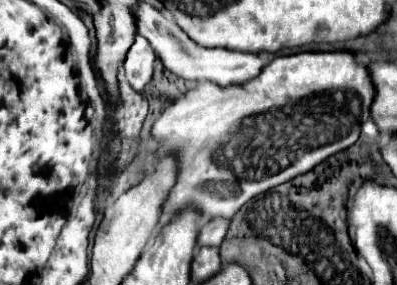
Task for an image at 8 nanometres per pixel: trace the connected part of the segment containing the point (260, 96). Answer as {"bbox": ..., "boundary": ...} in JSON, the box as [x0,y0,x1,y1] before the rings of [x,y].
{"bbox":[153,50,375,224],"boundary":[[[337,50],[337,52],[297,52],[297,54],[291,54],[291,56],[279,56],[275,58],[273,62],[269,62],[265,66],[265,72],[261,72],[261,76],[257,76],[257,80],[253,80],[253,84],[245,84],[245,88],[217,88],[217,84],[199,84],[197,88],[193,88],[191,92],[185,94],[185,98],[179,98],[175,104],[171,104],[163,114],[161,118],[153,124],[153,138],[155,140],[163,140],[165,148],[169,152],[177,152],[177,158],[179,158],[179,180],[173,188],[173,192],[169,194],[169,200],[165,202],[165,208],[163,208],[163,216],[161,216],[161,224],[165,220],[169,220],[175,212],[179,212],[181,208],[185,208],[185,204],[189,206],[195,206],[199,208],[205,218],[213,218],[213,216],[233,216],[245,202],[249,202],[251,198],[255,198],[257,194],[263,194],[283,182],[289,182],[293,180],[295,176],[299,174],[305,174],[309,170],[313,170],[317,164],[321,164],[323,160],[327,160],[329,156],[353,146],[359,138],[359,132],[361,132],[361,116],[367,114],[365,106],[369,106],[375,98],[375,86],[373,86],[373,80],[371,80],[371,74],[367,70],[367,64],[363,62],[357,62],[355,54],[351,50]]]}

